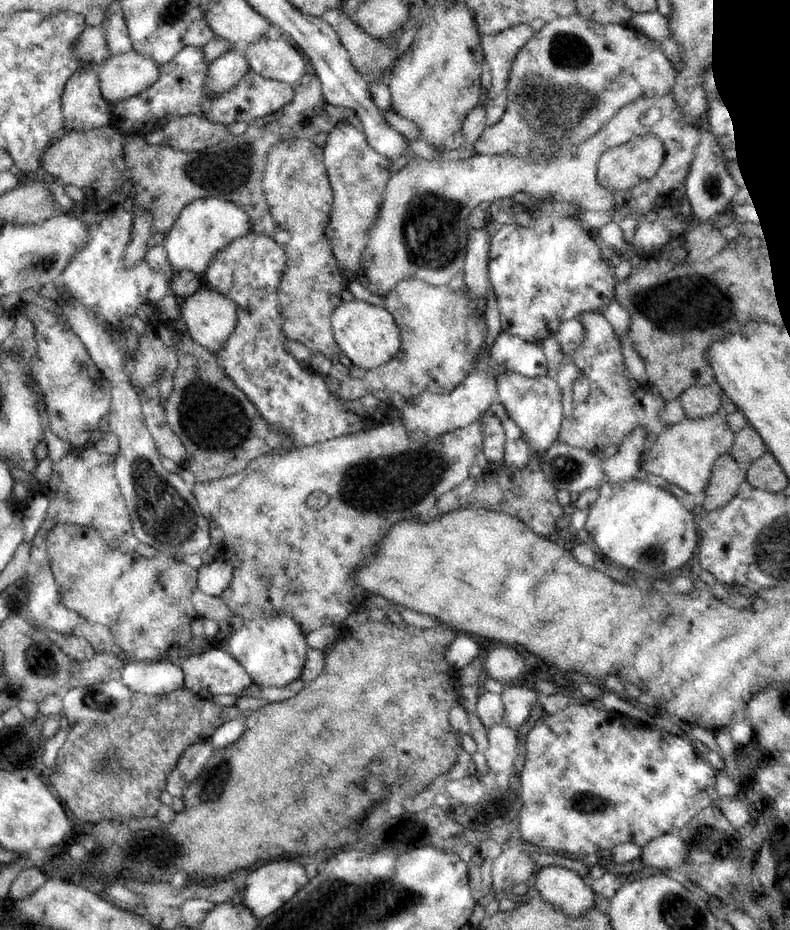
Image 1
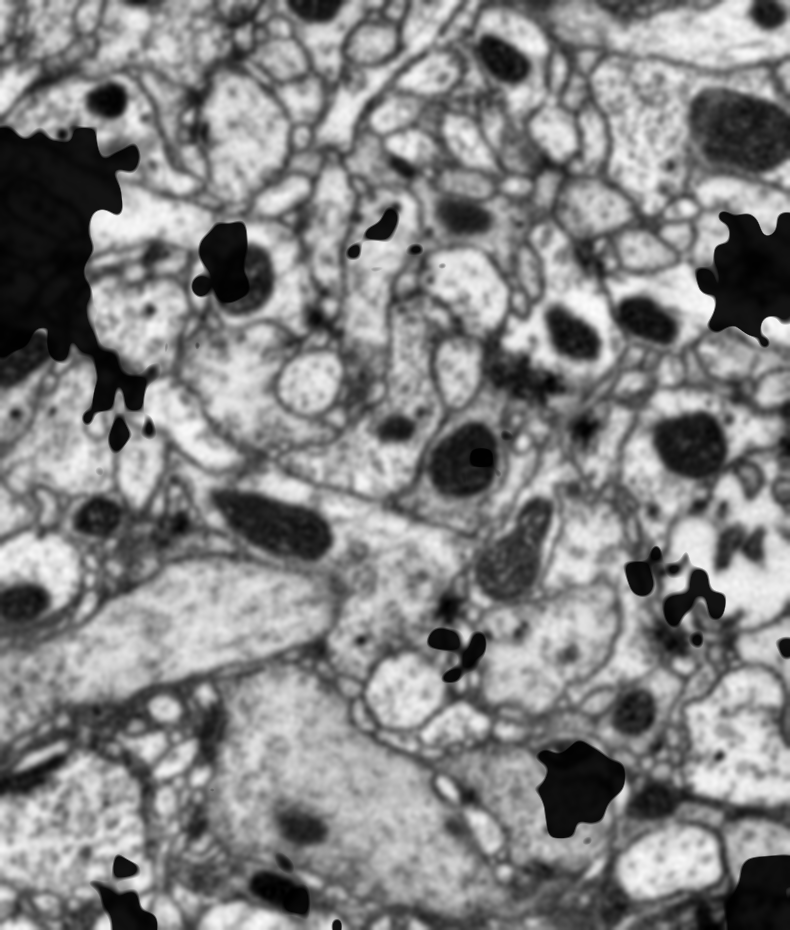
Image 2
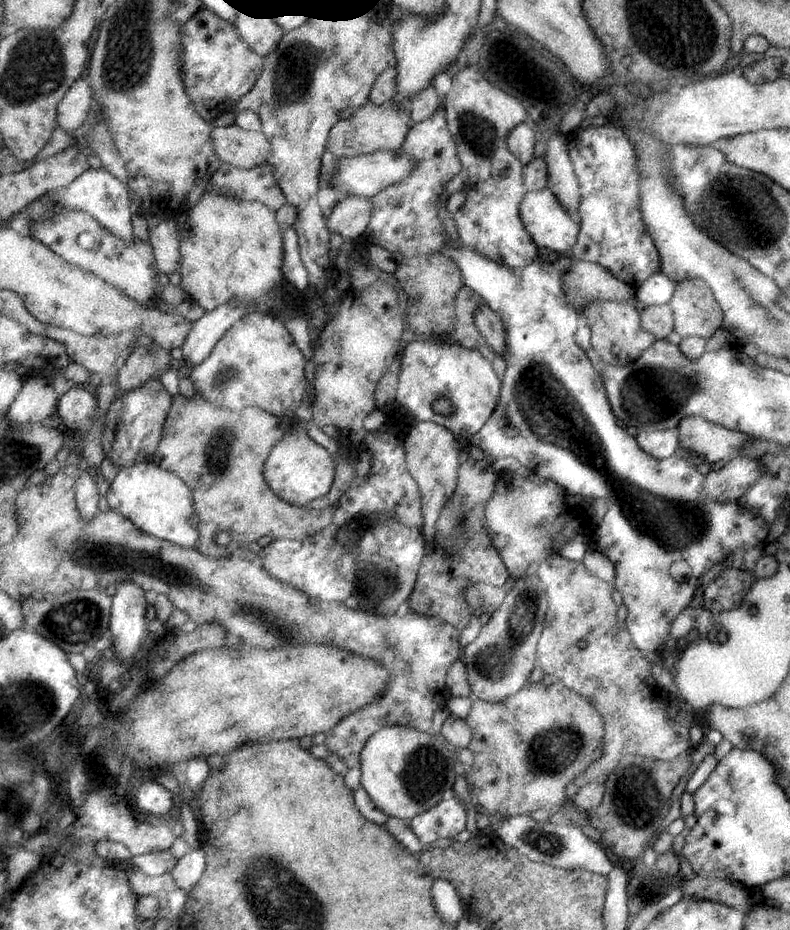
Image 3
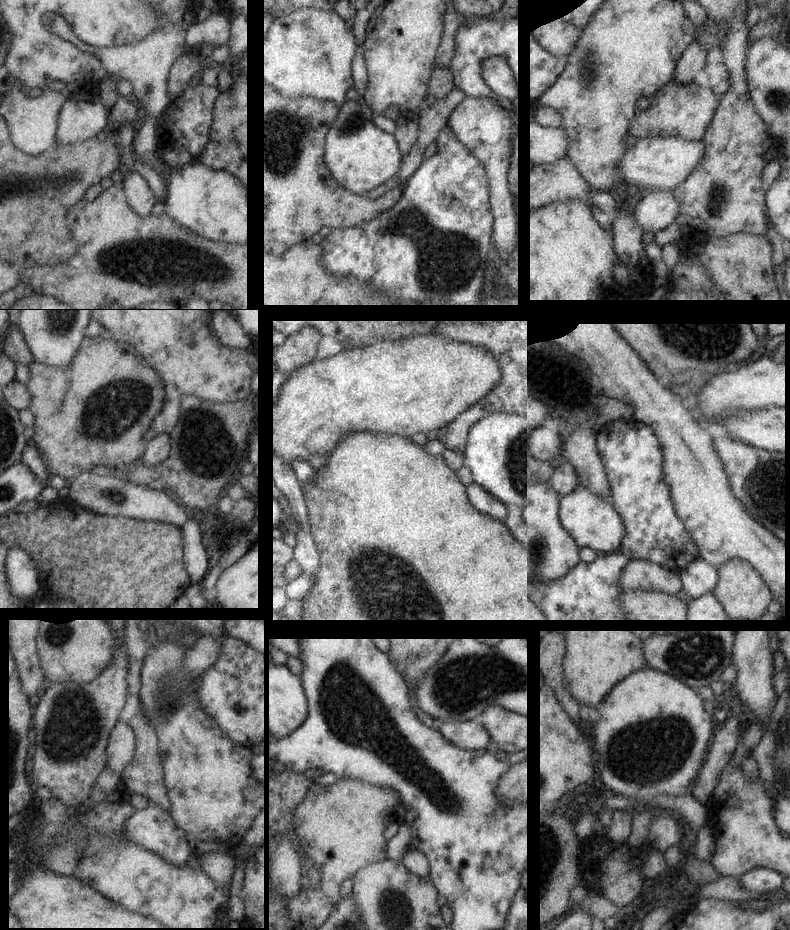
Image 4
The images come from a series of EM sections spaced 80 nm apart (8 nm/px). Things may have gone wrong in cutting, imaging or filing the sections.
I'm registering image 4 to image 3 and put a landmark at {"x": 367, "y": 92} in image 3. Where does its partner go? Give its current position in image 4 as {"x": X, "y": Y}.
{"x": 666, "y": 78}

